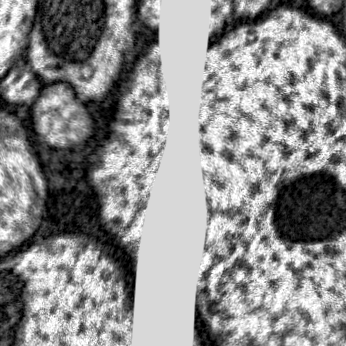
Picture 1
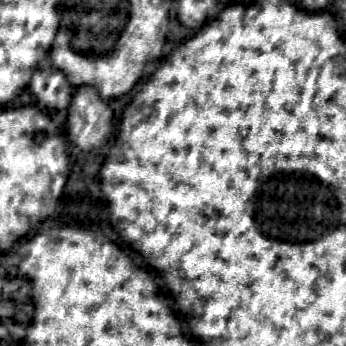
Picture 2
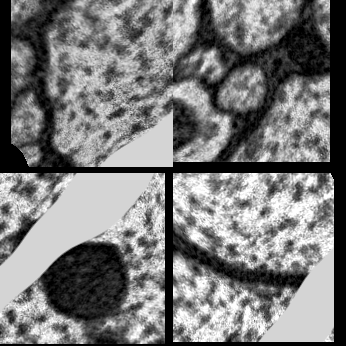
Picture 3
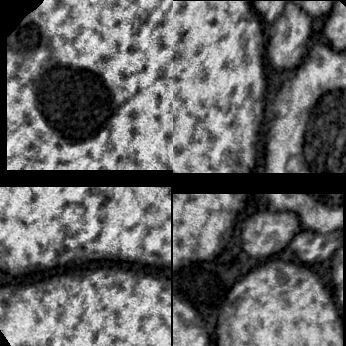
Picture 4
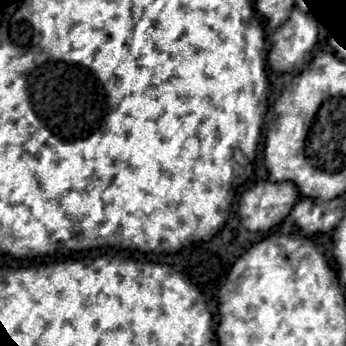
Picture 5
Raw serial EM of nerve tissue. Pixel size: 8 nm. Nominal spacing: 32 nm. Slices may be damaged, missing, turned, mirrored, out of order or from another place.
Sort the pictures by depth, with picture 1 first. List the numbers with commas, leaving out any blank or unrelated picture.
1, 4, 3, 5, 2

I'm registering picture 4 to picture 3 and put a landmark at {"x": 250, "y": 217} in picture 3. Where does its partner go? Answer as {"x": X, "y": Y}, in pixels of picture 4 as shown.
{"x": 106, "y": 328}

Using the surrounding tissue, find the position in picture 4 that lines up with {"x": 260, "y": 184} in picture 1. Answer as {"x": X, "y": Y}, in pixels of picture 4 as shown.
{"x": 132, "y": 125}

